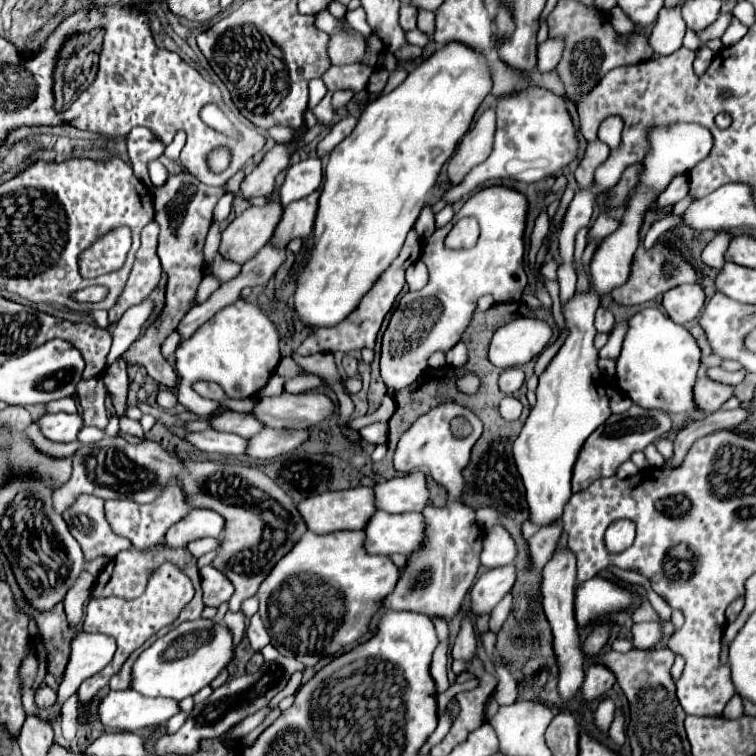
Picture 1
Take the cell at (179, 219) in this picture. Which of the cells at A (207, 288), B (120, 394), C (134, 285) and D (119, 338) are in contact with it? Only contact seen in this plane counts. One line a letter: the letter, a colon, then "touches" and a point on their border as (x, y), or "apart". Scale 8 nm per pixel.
A: touches (196, 289)
B: touches (126, 362)
C: touches (157, 244)
D: touches (128, 345)

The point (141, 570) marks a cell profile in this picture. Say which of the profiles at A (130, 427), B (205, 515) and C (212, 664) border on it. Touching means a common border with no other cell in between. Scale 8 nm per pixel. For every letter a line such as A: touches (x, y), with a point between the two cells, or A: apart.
A: apart
B: touches (173, 547)
C: touches (177, 626)

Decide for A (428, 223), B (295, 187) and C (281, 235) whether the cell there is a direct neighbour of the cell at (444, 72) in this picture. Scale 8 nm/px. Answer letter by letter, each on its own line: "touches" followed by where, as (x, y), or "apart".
A: touches (417, 216)
B: touches (322, 181)
C: touches (316, 213)

